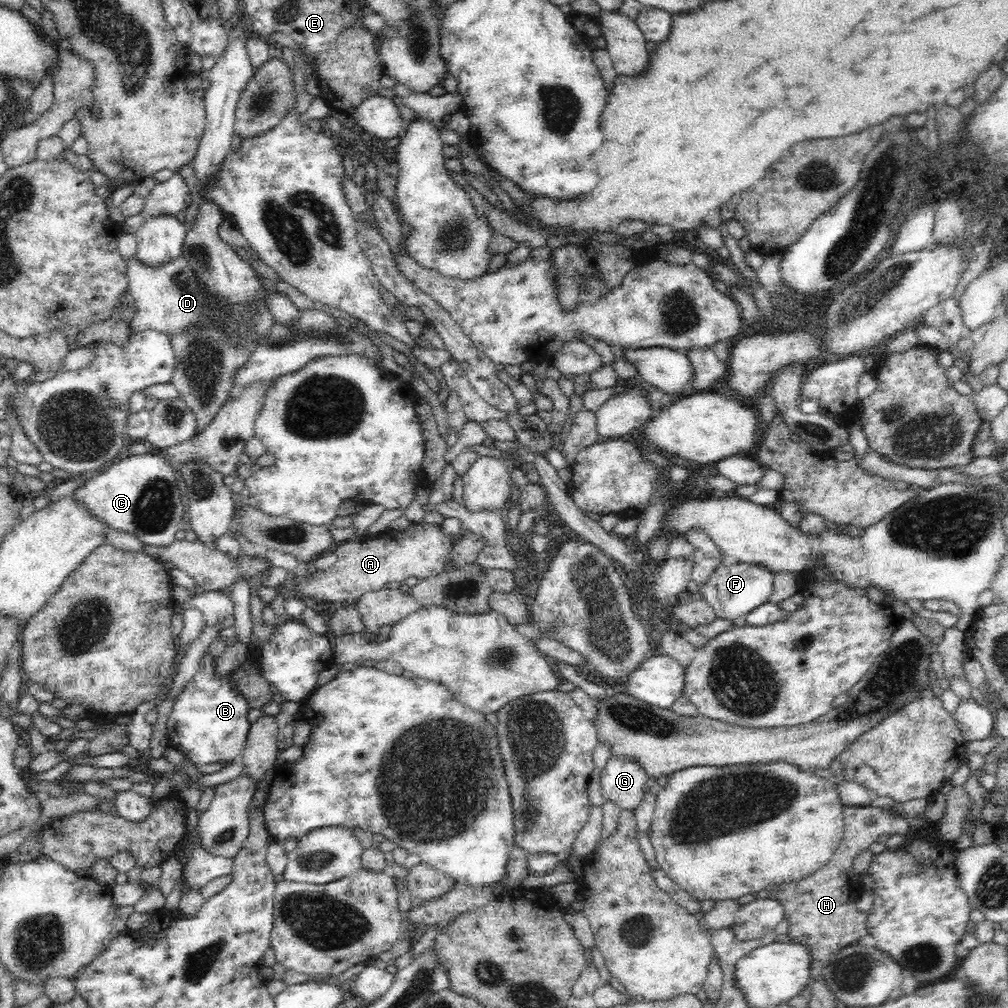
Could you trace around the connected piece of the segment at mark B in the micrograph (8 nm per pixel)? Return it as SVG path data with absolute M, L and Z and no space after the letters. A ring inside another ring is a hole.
M208 652L200 660L196 676L184 686L167 718L169 745L177 747L194 765L233 763L244 752L250 723L248 701L234 687L231 672L227 677L214 677L216 659Z

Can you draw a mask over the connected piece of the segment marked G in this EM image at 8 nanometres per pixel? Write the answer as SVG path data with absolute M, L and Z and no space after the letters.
M612 757L600 772L600 788L605 802L617 804L621 810L633 811L653 785L637 760Z

